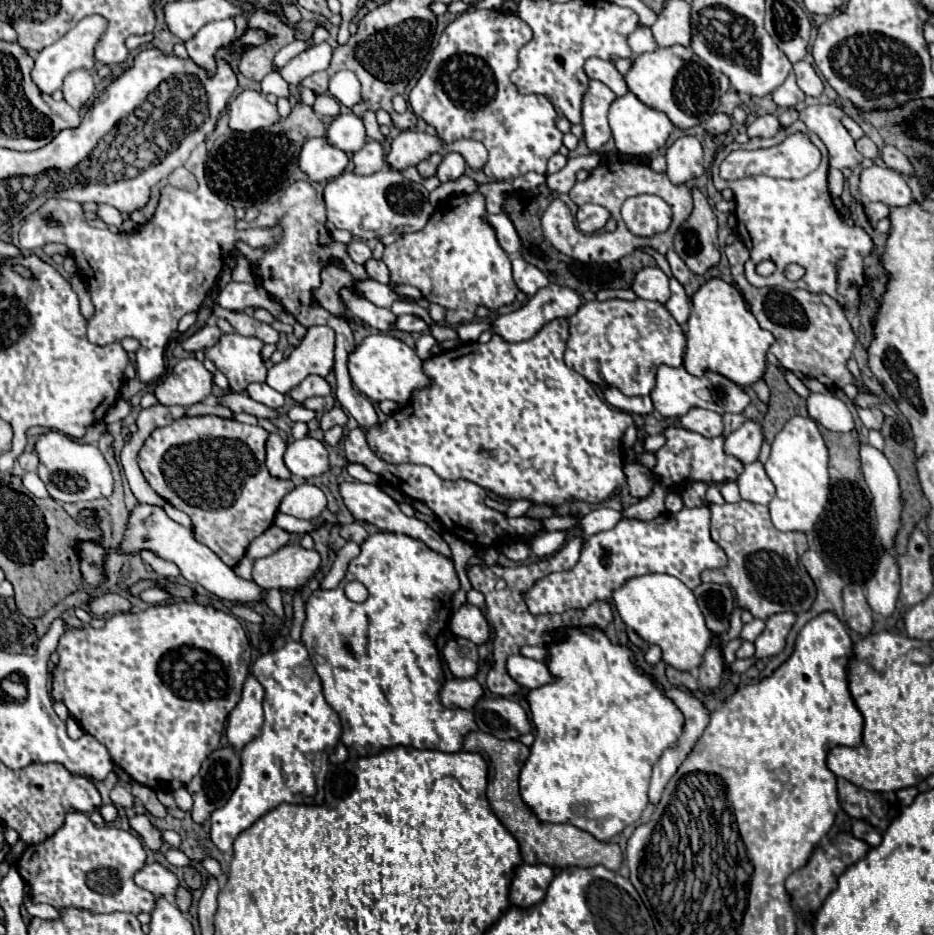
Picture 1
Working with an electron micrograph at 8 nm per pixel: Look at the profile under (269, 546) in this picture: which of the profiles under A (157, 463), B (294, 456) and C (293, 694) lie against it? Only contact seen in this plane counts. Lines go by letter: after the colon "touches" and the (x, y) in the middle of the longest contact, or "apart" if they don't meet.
A: touches (256, 537)
B: apart
C: apart

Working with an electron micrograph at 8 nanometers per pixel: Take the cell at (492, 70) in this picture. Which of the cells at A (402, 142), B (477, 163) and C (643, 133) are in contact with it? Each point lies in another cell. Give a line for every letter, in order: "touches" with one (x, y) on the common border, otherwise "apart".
A: touches (441, 138)
B: touches (478, 141)
C: apart

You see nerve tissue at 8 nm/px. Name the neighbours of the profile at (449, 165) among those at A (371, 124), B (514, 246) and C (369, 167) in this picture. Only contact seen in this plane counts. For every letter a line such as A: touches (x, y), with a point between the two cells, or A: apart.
A: apart
B: apart
C: apart

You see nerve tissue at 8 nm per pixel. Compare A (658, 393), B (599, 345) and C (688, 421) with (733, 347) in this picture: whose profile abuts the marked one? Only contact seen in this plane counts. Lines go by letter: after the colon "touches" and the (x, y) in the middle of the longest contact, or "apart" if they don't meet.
A: touches (716, 373)
B: touches (685, 346)
C: apart

